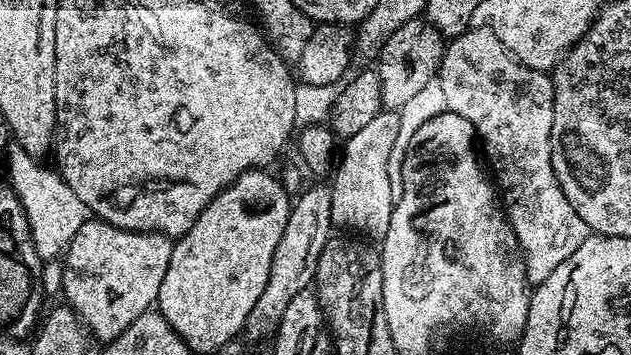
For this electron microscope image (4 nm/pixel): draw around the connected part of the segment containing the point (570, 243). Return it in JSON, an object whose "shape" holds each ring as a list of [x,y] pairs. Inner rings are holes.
{"shape":[[[476,26],[446,43],[437,77],[445,92],[447,109],[465,116],[473,124],[489,170],[491,165],[490,173],[501,195],[502,209],[523,250],[528,283],[532,287],[540,286],[553,273],[553,268],[565,264],[585,244],[589,233],[585,220],[565,200],[565,192],[561,192],[561,184],[557,184],[553,172],[551,133],[555,89],[551,74],[521,64],[493,32]]]}

